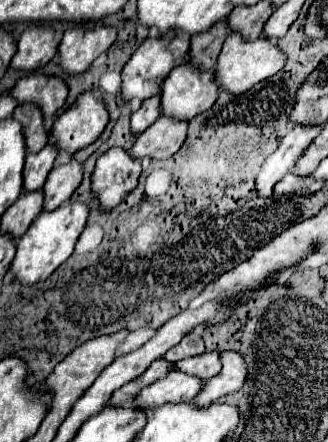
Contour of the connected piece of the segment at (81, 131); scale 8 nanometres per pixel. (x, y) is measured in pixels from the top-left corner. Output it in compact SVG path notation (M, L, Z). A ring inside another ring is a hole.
M83 91L77 101L55 121L51 137L57 139L57 147L77 153L91 145L109 123L109 113L105 109L103 97L93 91Z

